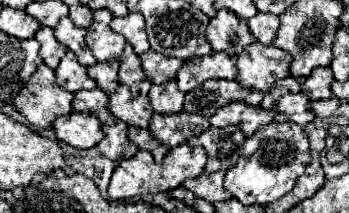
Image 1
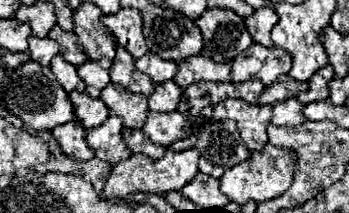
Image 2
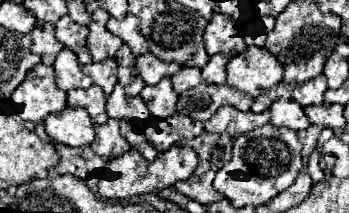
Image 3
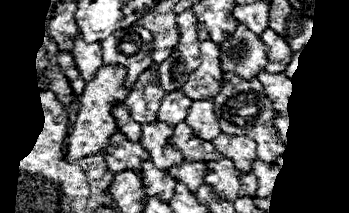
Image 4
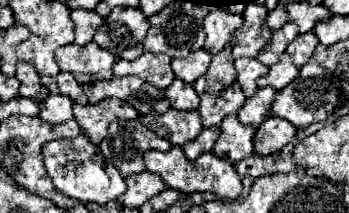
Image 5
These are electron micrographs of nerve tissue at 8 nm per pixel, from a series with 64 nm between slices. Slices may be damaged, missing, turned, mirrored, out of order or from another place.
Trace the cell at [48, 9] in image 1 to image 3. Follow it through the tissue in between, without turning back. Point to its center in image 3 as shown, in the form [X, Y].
[51, 8]

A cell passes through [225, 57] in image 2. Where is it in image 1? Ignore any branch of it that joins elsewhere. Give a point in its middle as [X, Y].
[228, 33]

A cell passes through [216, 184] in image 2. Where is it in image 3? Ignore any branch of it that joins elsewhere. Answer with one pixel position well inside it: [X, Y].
[201, 188]

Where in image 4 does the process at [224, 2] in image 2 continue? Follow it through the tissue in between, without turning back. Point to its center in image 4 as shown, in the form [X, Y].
[278, 54]

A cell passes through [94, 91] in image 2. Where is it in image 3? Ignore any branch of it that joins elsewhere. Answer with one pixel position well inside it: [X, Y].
[104, 75]

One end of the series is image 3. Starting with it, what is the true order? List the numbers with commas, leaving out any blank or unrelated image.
3, 1, 4, 5, 2

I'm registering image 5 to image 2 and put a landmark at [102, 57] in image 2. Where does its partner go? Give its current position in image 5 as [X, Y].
[244, 56]

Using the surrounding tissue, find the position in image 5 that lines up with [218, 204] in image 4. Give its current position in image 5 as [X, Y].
[274, 43]

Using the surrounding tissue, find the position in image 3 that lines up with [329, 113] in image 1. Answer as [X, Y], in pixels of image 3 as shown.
[322, 121]

